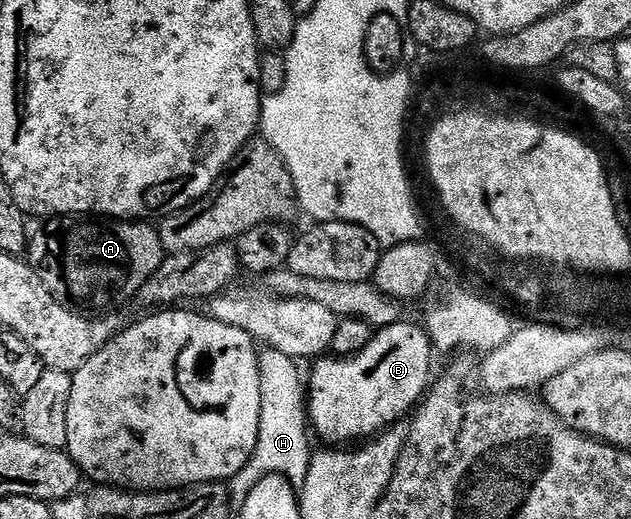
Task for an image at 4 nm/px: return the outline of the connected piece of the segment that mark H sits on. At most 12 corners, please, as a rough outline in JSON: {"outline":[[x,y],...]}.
{"outline":[[260,352],[259,437],[231,480],[244,501],[268,475],[304,480],[311,458],[298,364]]}

